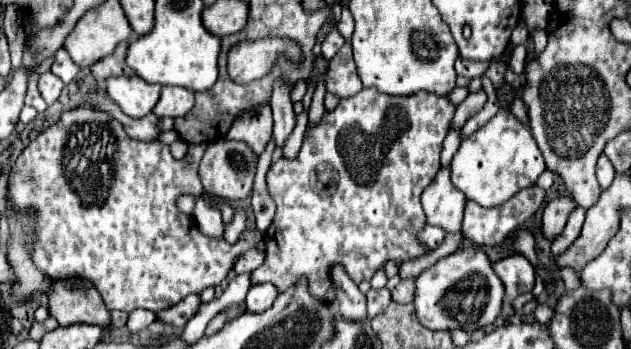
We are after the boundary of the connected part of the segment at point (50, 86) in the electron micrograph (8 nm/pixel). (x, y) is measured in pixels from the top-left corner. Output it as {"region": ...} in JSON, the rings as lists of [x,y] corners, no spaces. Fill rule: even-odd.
{"region":[[[46,72],[46,74],[42,74],[40,80],[38,80],[38,88],[40,88],[40,94],[42,94],[42,98],[46,100],[46,104],[52,106],[52,104],[58,100],[64,84],[62,84],[62,80],[60,80],[58,76],[54,76],[52,72]]]}

